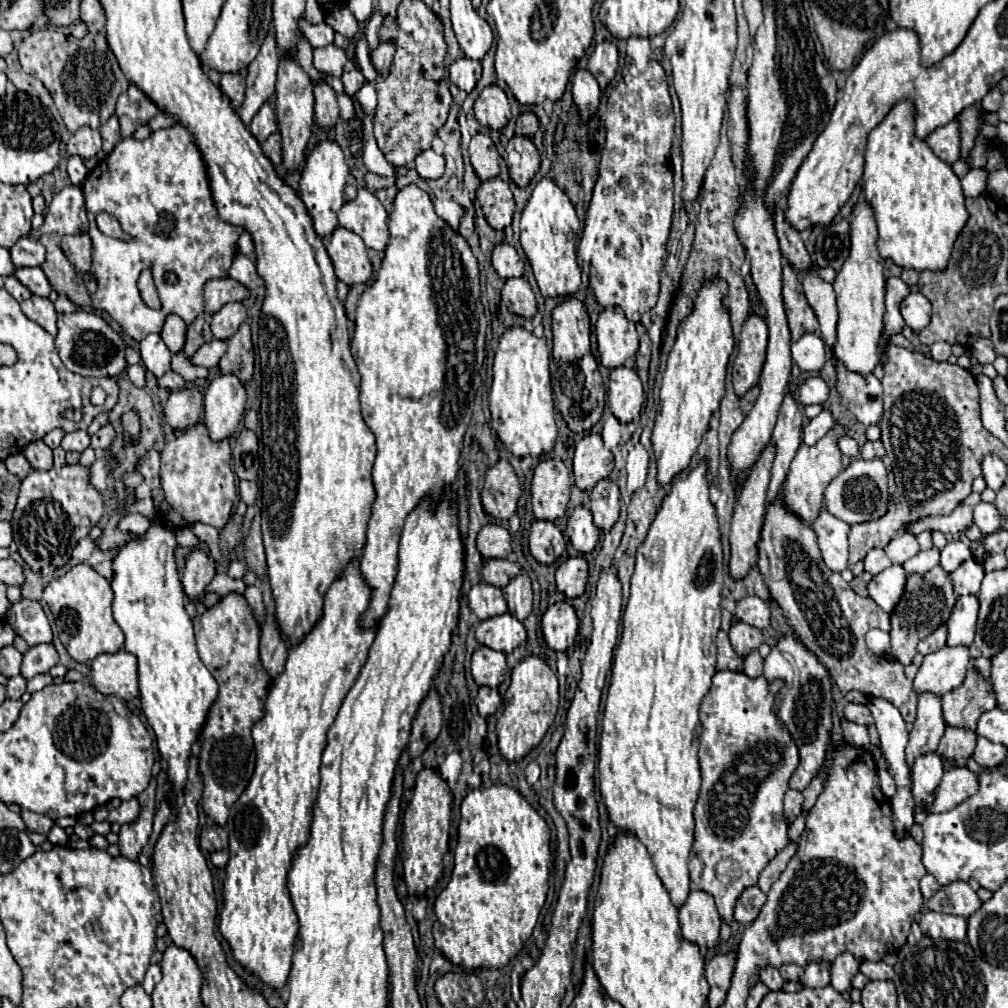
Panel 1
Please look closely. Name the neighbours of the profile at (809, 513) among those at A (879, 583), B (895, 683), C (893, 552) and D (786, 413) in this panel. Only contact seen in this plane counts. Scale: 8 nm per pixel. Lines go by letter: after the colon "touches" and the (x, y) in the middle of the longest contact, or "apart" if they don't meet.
A: apart
B: touches (793, 513)
C: apart
D: touches (788, 468)

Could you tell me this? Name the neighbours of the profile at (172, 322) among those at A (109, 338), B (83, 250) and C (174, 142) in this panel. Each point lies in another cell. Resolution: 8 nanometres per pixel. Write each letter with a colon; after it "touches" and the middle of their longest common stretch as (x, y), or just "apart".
A: apart
B: apart
C: touches (178, 317)

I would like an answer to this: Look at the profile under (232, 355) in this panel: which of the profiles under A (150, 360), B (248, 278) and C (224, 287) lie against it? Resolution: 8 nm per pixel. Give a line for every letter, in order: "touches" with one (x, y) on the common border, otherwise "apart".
A: apart
B: apart
C: apart

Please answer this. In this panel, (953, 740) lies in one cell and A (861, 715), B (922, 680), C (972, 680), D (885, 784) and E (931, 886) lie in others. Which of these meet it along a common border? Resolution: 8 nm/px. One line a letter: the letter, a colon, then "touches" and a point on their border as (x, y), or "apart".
A: apart
B: apart
C: touches (962, 727)
D: apart
E: apart

